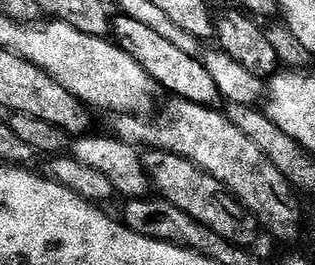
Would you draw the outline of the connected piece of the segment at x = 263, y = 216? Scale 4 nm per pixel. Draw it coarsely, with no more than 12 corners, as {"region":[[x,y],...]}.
{"region":[[177,98],[115,115],[125,144],[219,180],[278,240],[298,232],[292,185],[214,106]]}

